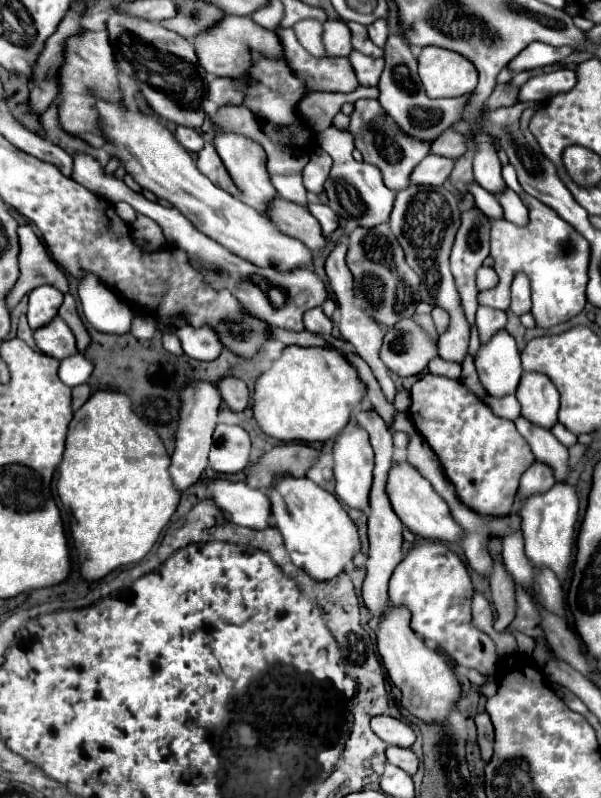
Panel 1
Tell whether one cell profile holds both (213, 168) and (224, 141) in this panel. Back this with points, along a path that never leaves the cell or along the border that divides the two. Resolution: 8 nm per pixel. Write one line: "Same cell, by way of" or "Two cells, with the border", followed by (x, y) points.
Two cells, with the border (213, 143), (218, 156), (222, 159), (223, 165), (230, 173), (236, 186), (241, 190), (240, 197)

